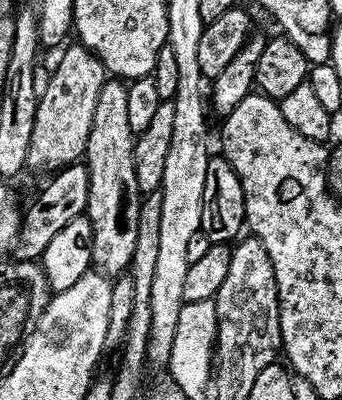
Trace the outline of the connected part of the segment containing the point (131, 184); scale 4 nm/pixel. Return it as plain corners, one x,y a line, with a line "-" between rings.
109,79
97,95
97,111
93,111
93,127
89,127
89,143
85,164
89,171
89,199
85,216
93,227
91,263
108,279
126,274
131,268
137,240
137,221
141,194
135,171
135,137
129,127
129,95
127,85

